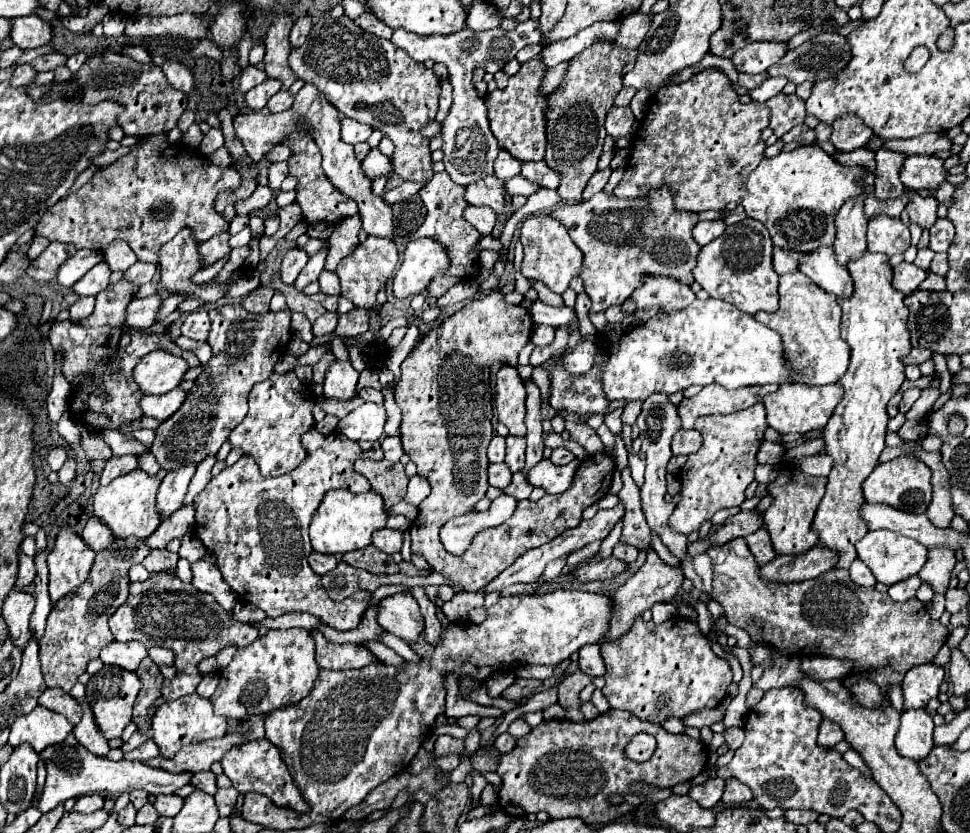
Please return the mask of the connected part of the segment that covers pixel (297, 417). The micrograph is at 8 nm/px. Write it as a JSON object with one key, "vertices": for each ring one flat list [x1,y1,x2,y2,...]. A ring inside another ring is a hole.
{"vertices":[[271,373,269,379,257,383,249,393,249,413,233,429,229,441,233,447,241,447,247,455,255,457,261,475,277,477,293,471,303,459,305,449,301,447,301,435,313,427,313,401,315,395,303,385,295,373,277,375]]}

